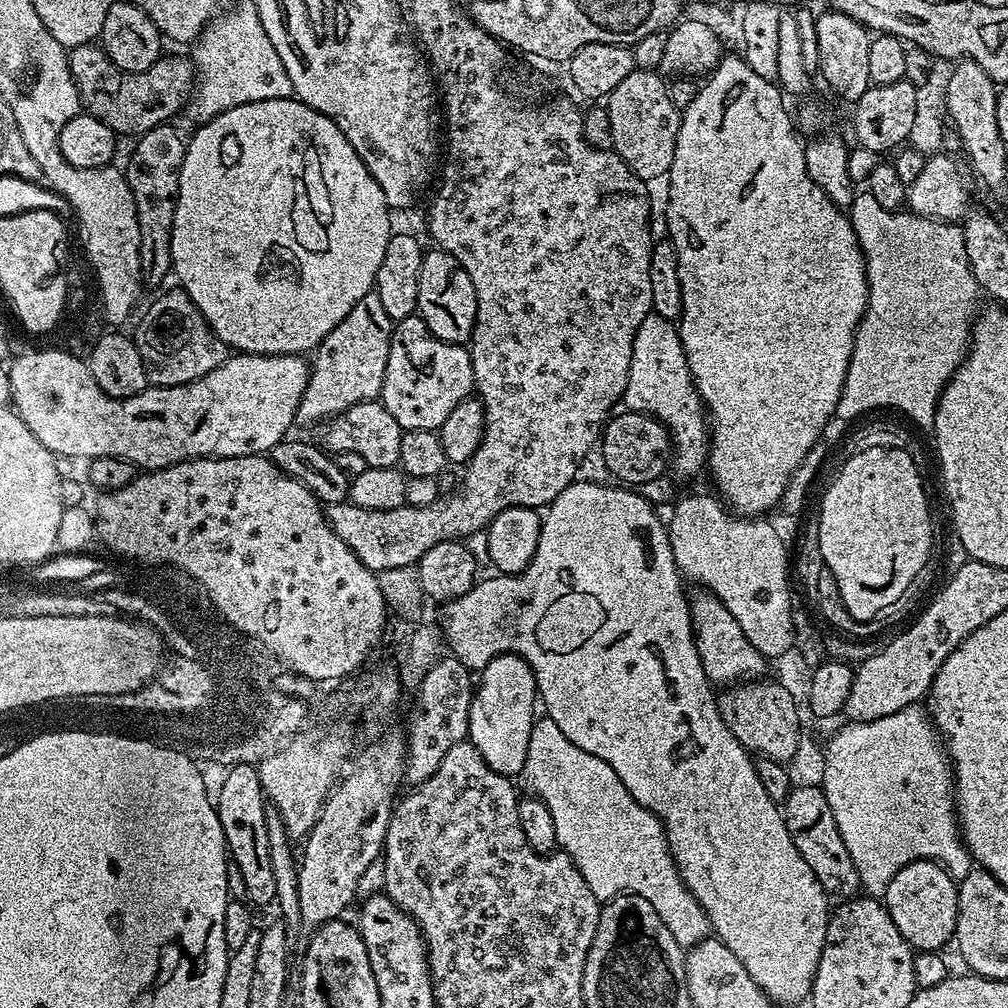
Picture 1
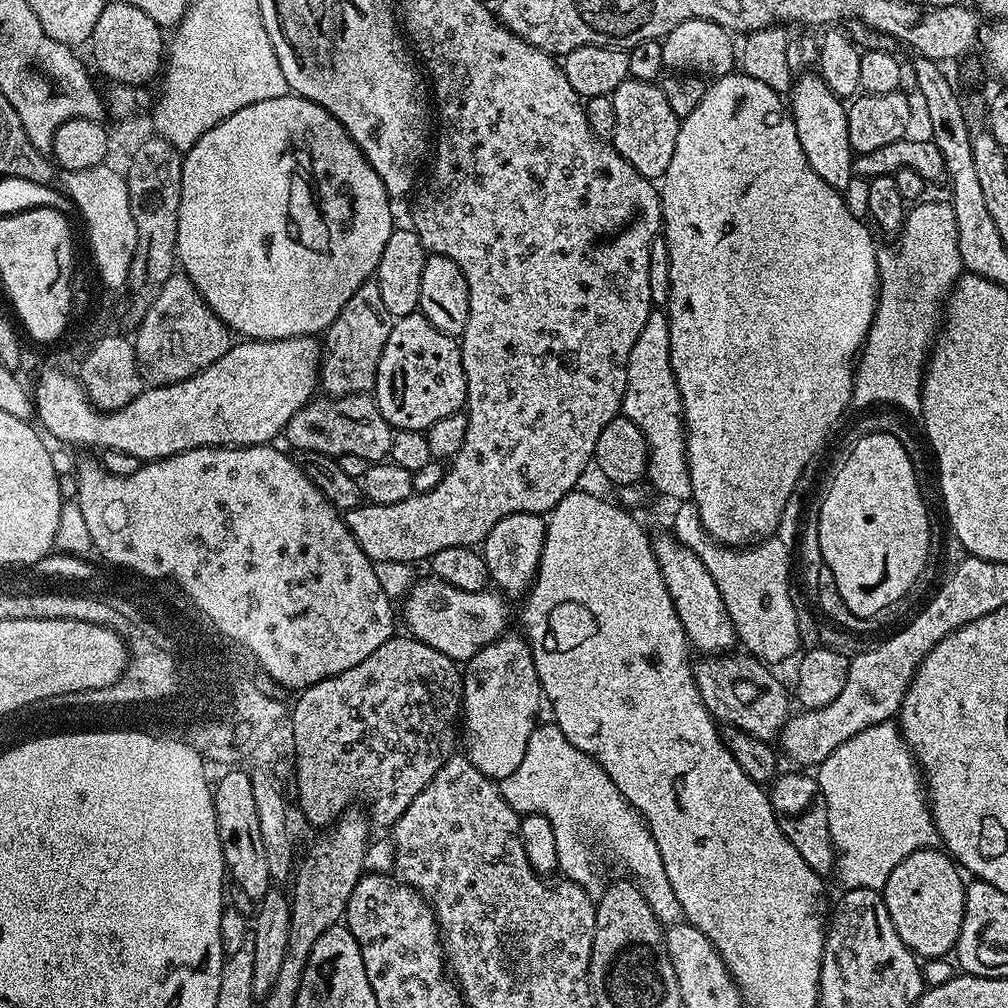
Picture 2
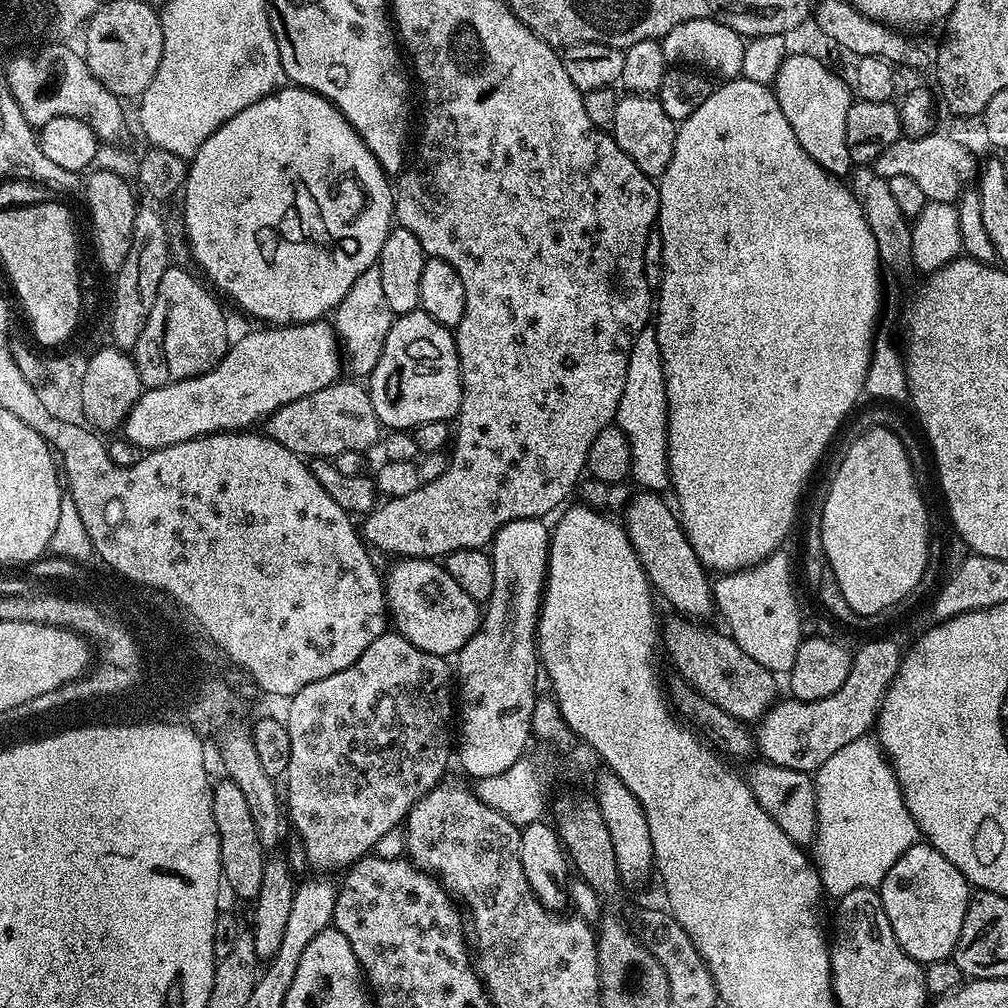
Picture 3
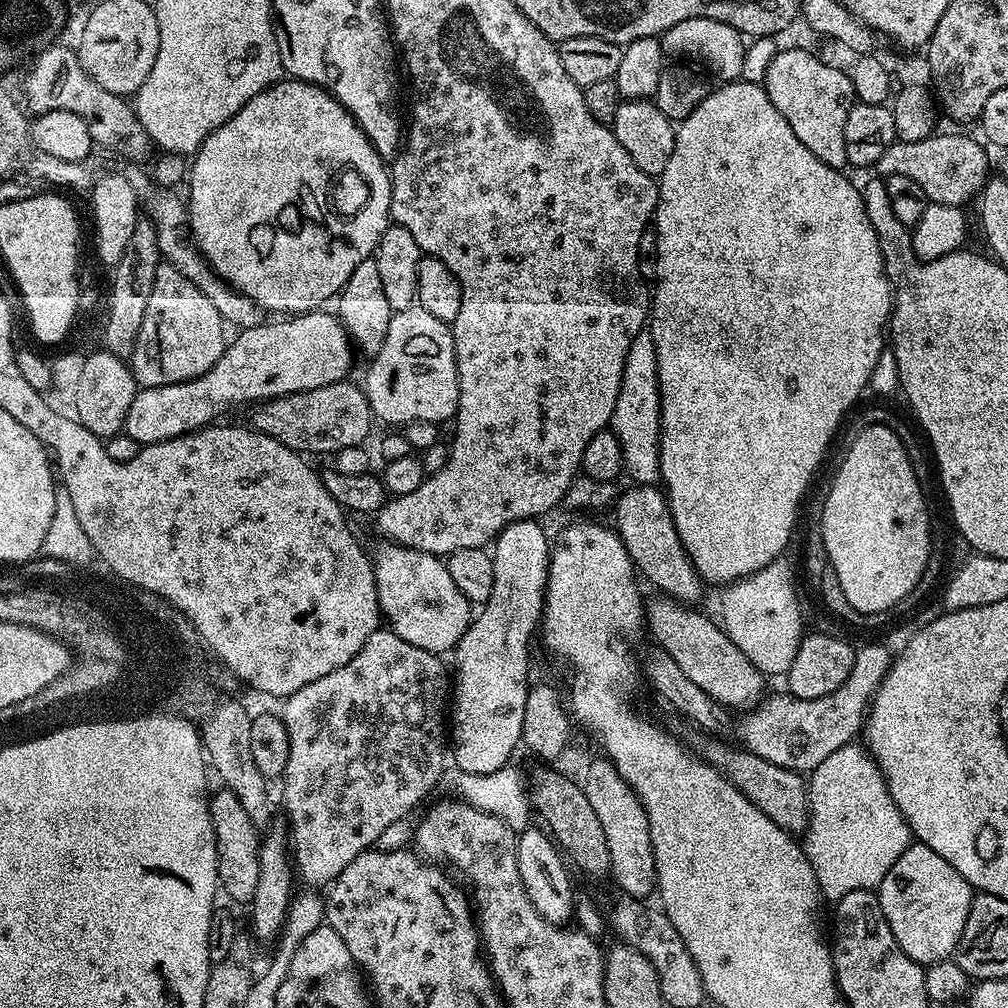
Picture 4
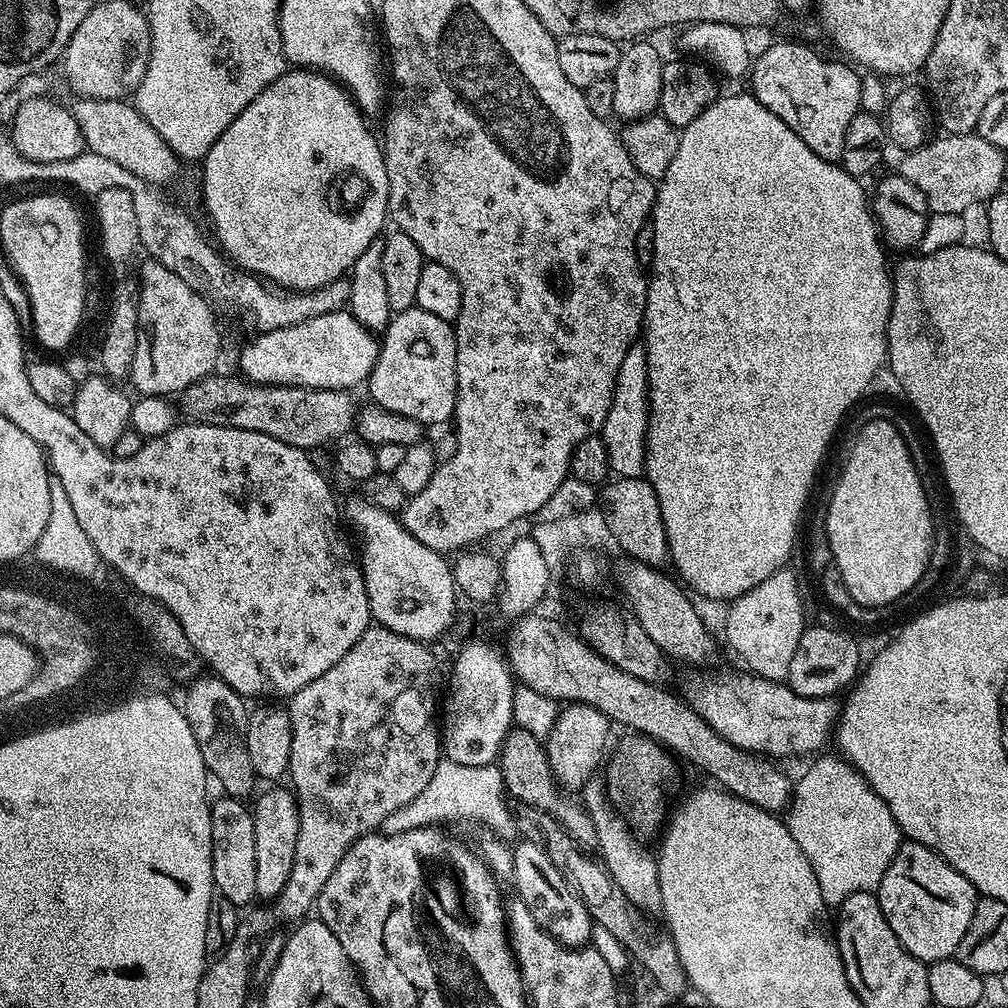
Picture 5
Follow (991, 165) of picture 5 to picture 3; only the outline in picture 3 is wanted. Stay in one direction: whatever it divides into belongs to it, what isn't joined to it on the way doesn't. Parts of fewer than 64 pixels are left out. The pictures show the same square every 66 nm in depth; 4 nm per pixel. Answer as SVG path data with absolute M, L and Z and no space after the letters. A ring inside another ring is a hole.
M931 134L926 137L908 137L901 135L878 158L873 160L870 168L882 180L890 178L910 178L926 194L929 202L934 204L951 204L960 199L960 193L965 191L968 179L978 172L978 160L968 153L964 144L959 144L952 136Z

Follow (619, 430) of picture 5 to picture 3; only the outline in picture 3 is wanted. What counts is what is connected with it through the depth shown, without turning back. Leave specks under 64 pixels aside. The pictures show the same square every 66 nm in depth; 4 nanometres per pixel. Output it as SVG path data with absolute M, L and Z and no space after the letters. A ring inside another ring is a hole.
M649 326L640 331L630 346L626 386L622 386L622 398L618 402L614 423L623 430L630 442L631 479L637 485L640 483L641 489L667 493L672 482L668 469L668 399L655 327Z

